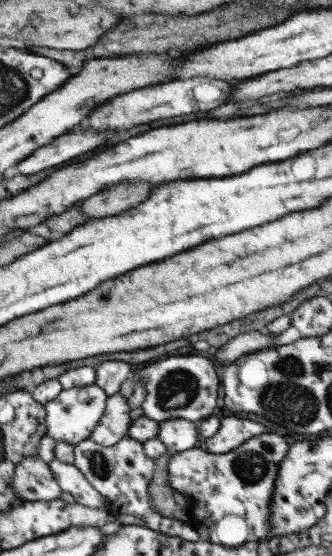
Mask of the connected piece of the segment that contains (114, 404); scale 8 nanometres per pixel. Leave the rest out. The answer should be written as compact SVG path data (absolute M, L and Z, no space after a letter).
M118 393L107 397L103 413L93 428L90 438L105 447L117 443L128 435L130 410L126 400Z

